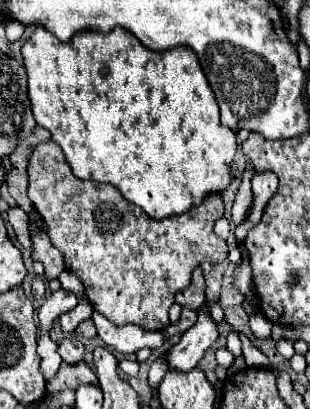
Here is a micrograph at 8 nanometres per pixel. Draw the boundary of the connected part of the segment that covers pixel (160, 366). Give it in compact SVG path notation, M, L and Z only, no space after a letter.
M163 353L153 365L151 365L151 369L149 369L149 385L151 385L151 389L157 389L159 387L159 381L163 379L163 375L165 375L165 371L167 371L167 353Z

